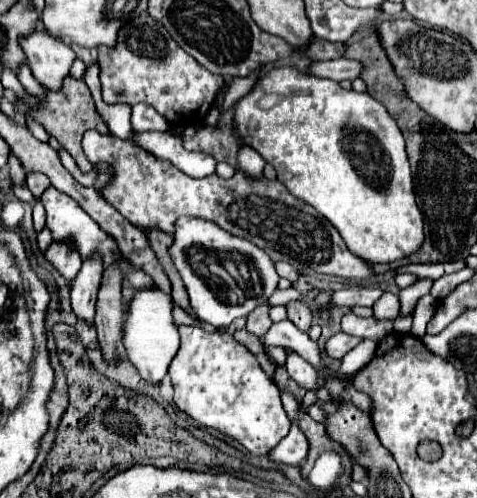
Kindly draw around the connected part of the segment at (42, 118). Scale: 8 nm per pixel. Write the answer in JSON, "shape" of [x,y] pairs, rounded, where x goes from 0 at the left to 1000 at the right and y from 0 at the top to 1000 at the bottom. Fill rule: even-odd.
{"shape":[[[136,155],[136,167],[128,175],[128,183],[103,183],[94,179],[94,199],[82,199],[82,211],[73,219],[65,219],[48,199],[36,199],[36,223],[52,235],[52,239],[73,239],[78,247],[86,247],[94,255],[99,267],[107,267],[128,291],[132,299],[140,299],[140,307],[149,307],[149,315],[161,323],[166,339],[174,347],[187,347],[195,331],[178,319],[178,307],[170,299],[170,275],[182,259],[201,259],[212,269],[229,271],[229,261],[195,207],[191,183],[178,171],[178,163],[157,159],[157,155]],[[208,239],[208,243],[203,243]]]}

